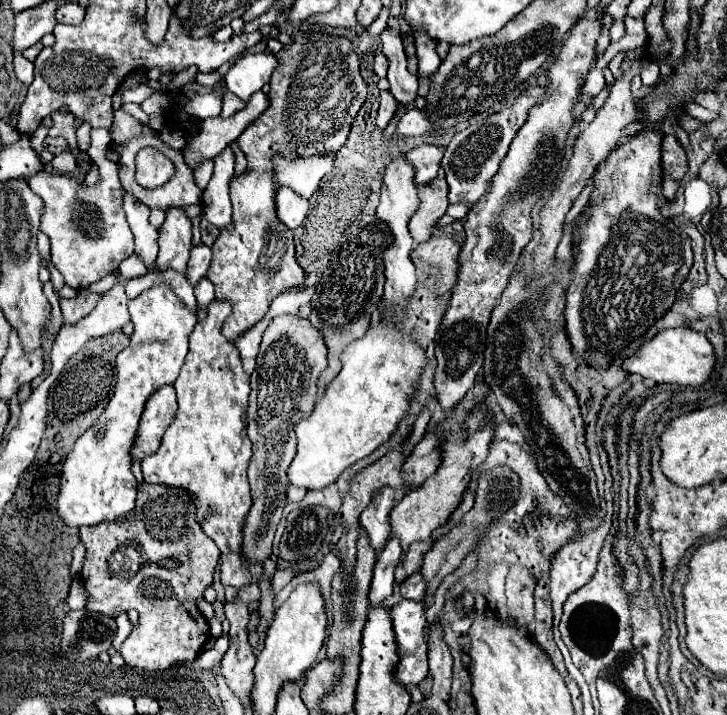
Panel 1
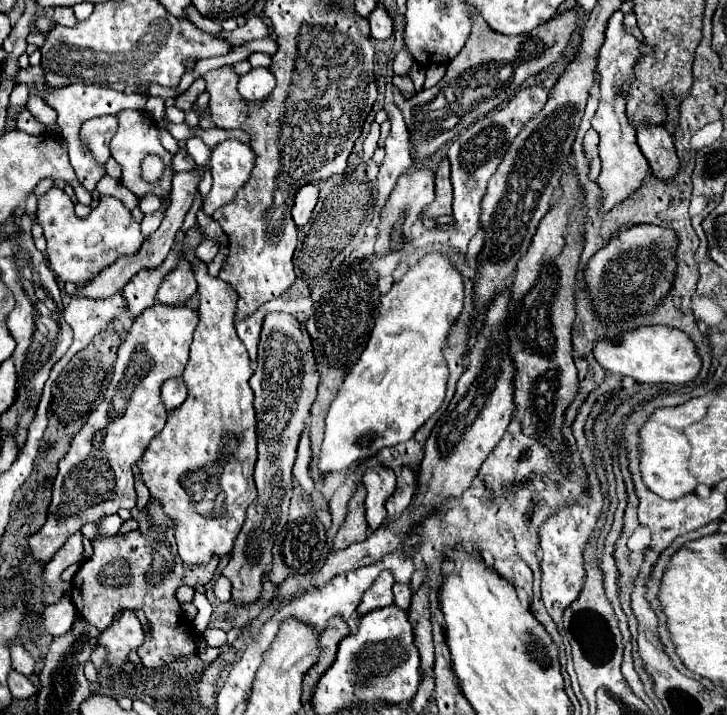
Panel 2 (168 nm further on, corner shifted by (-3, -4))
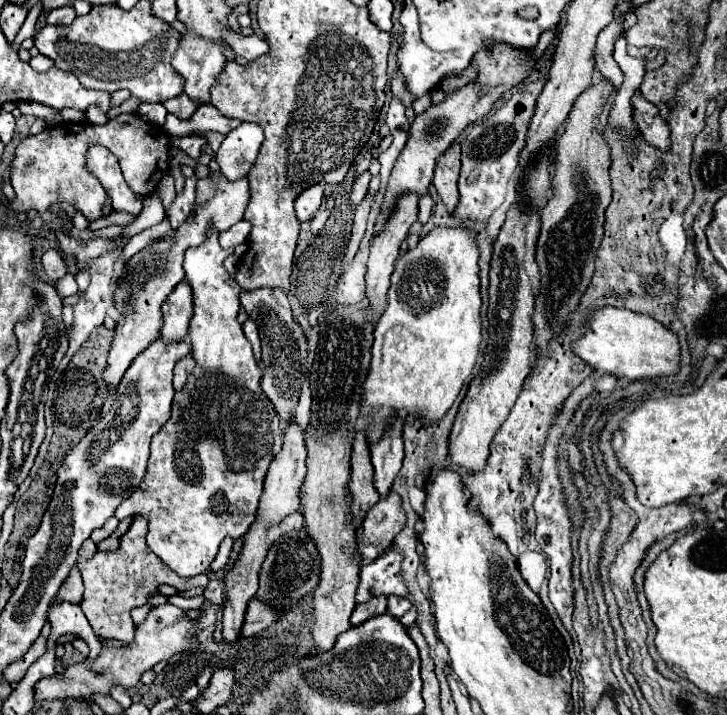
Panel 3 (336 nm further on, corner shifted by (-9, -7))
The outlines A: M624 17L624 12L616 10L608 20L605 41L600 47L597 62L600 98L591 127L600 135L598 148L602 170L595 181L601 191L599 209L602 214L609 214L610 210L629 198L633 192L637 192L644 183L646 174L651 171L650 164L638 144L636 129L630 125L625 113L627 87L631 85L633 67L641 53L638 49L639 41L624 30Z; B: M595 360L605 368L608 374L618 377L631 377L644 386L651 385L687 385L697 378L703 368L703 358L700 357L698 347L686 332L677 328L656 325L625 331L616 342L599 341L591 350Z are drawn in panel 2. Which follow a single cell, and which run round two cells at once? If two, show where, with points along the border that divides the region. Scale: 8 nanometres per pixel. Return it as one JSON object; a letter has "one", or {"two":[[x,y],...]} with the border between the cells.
{"A":"one","B":"one"}

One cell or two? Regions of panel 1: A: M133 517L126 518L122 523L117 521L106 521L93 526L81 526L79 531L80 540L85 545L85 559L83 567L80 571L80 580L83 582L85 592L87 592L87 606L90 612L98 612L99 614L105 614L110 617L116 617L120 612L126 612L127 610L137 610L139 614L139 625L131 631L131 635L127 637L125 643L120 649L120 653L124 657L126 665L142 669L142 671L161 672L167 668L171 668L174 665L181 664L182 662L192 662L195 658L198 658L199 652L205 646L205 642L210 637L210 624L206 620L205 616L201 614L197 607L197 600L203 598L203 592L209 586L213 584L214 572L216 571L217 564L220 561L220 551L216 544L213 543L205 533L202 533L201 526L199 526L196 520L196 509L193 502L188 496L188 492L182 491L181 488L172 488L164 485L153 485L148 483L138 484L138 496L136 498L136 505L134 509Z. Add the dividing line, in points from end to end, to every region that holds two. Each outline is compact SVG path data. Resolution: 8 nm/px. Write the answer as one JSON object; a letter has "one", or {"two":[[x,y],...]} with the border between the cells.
{"A":"one"}

